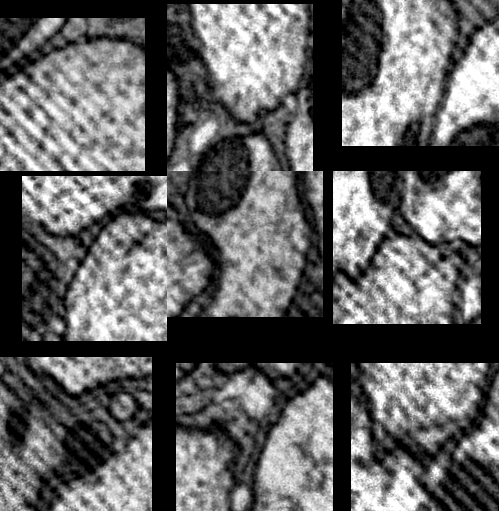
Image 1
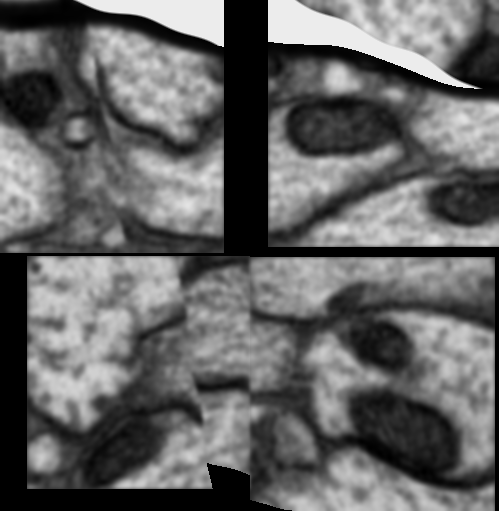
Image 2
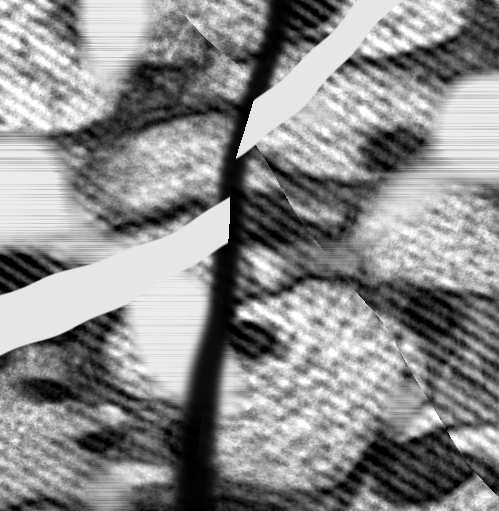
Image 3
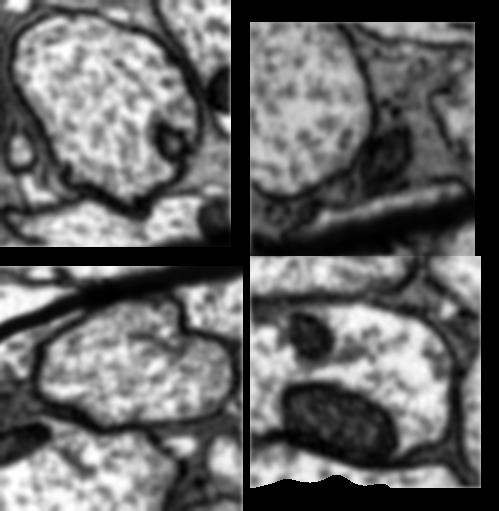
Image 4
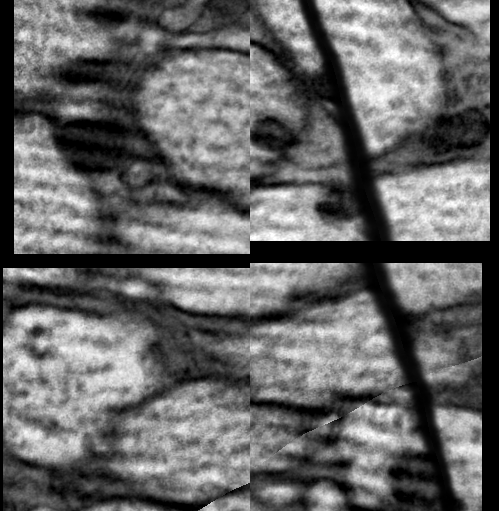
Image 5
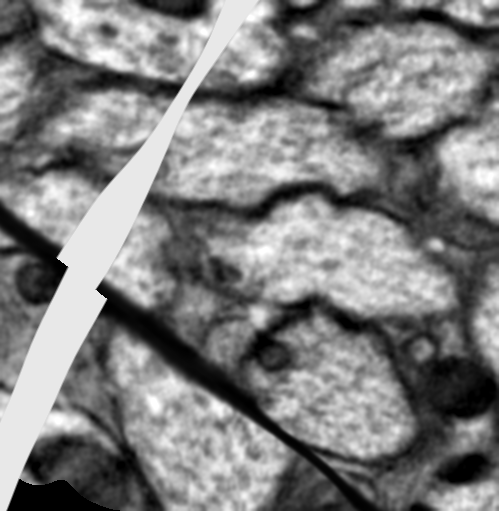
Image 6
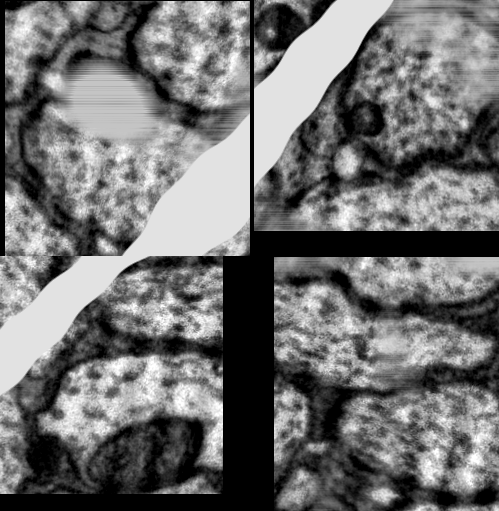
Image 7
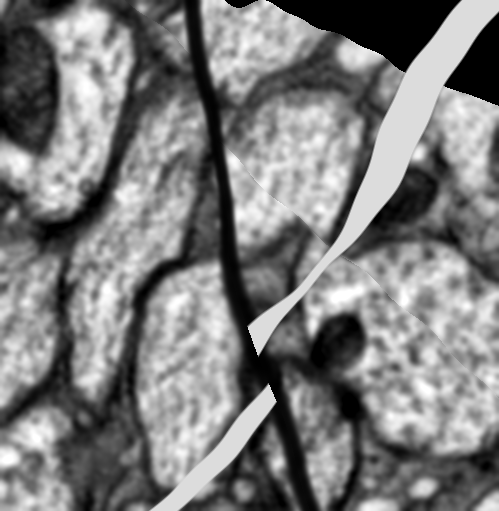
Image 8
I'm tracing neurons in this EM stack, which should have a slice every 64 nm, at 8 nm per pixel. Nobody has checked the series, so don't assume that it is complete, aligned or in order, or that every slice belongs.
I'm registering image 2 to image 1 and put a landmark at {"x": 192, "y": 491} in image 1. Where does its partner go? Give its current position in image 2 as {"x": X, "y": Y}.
{"x": 15, "y": 198}

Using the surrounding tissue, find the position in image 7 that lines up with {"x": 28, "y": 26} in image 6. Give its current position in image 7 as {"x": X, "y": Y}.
{"x": 41, "y": 383}

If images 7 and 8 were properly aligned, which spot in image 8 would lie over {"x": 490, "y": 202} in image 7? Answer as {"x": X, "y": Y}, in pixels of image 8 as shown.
{"x": 185, "y": 448}

